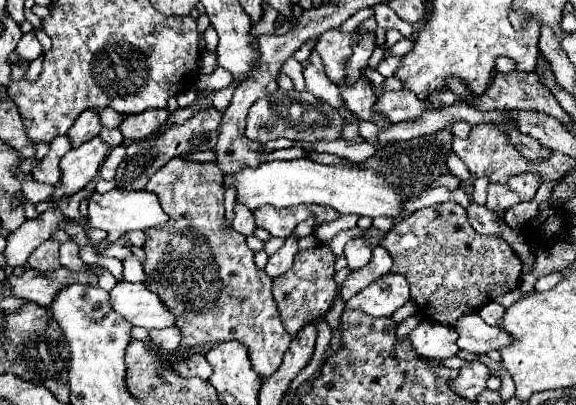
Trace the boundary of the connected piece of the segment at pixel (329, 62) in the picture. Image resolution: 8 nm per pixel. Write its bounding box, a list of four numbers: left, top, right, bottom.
[315,30,357,82]

